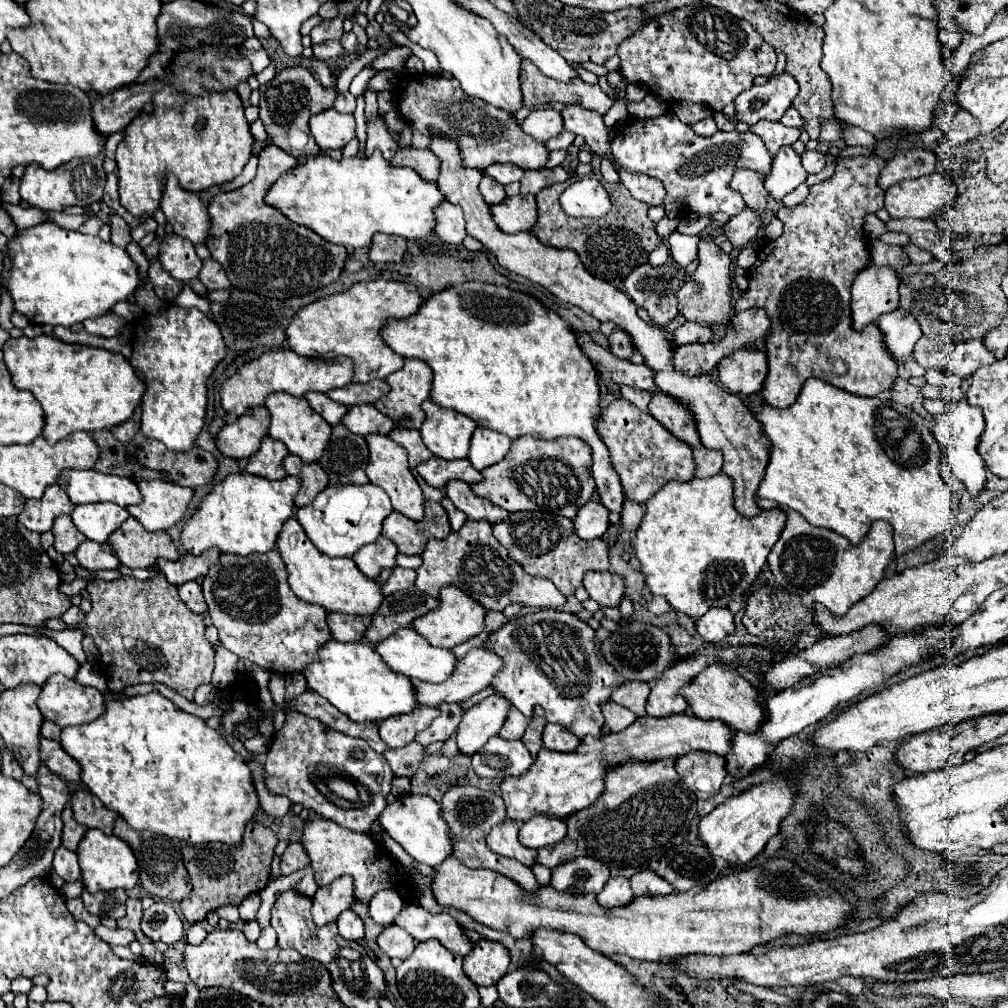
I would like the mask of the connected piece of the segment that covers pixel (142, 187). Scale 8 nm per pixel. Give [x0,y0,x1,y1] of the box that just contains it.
[116,88,254,218]

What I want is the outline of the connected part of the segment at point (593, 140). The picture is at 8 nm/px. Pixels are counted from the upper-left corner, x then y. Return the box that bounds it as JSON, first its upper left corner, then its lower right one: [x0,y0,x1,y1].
[560,104,610,156]

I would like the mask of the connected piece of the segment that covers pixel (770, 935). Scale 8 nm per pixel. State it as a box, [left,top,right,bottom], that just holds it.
[432,856,852,960]

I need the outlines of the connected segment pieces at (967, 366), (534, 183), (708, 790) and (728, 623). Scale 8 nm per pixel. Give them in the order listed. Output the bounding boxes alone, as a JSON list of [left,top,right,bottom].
[[948,340,996,378],[520,166,568,194],[676,750,726,798],[696,608,734,642]]

